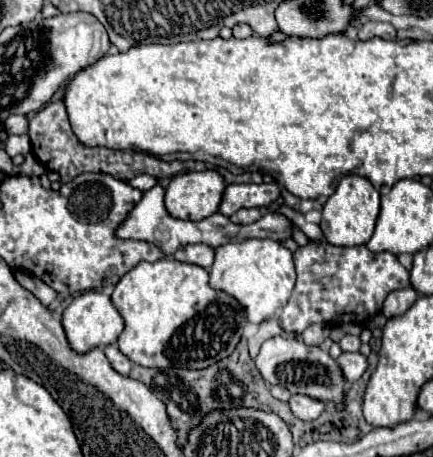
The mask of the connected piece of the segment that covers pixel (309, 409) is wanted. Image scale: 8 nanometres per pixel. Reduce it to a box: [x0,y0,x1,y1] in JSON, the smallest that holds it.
[288,394,324,420]

